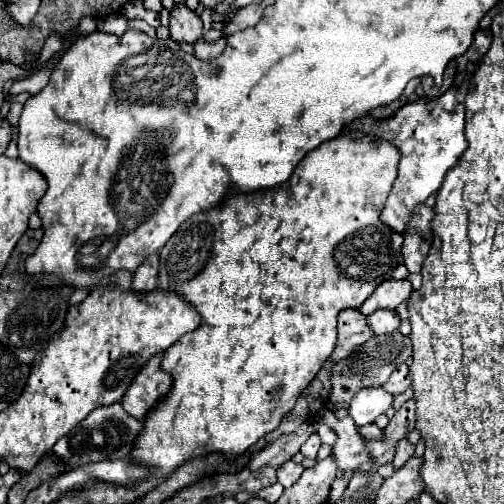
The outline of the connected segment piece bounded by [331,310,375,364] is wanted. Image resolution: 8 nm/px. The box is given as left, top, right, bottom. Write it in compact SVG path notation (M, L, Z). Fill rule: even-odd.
M345 310L339 316L339 340L337 350L331 356L331 362L337 364L339 360L351 356L361 344L373 338L373 330L367 324L367 318L359 310Z

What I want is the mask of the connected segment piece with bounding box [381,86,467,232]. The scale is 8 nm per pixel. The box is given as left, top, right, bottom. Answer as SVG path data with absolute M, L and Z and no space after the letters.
M461 86L457 90L447 90L445 94L433 100L419 98L413 104L405 104L401 110L395 112L393 118L409 120L397 130L397 136L391 140L401 150L403 156L399 162L399 176L381 212L381 220L395 232L403 232L407 228L413 210L441 188L445 178L445 168L451 168L463 156L467 148L463 134L465 96L467 96L467 86Z

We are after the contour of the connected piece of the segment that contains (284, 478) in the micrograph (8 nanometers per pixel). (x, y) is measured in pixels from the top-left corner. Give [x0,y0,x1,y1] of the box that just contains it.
[277,460,303,488]

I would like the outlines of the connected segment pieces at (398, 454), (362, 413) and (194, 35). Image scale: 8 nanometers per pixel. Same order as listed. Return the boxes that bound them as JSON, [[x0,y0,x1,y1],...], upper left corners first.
[[393,438,415,468],[349,388,393,426],[169,4,203,44]]

